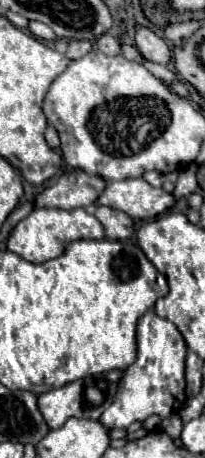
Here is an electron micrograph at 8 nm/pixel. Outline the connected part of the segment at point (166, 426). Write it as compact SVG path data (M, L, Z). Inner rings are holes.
M173 413L171 417L167 417L167 419L161 423L161 429L163 429L173 441L179 439L179 435L181 435L181 427L183 427L183 421L181 421L181 417L179 417L177 413Z

